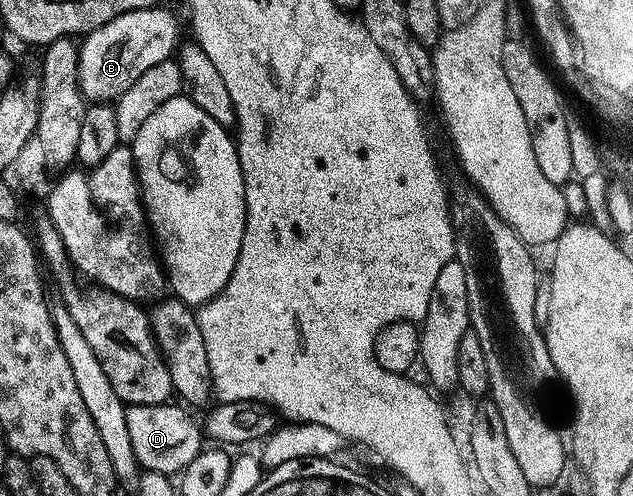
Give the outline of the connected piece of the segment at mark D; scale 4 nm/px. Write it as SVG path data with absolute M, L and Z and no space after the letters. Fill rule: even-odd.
M175 402L169 404L158 404L157 406L137 406L136 404L132 404L128 407L127 426L129 428L129 439L133 446L133 454L137 458L140 469L142 469L143 472L156 472L162 476L170 476L172 478L178 477L192 462L194 462L194 460L197 459L198 456L201 455L203 451L205 451L205 432L201 427L200 421L198 424L198 422L190 416L192 413L188 411L186 407L180 406L181 408L178 408L177 404L178 403Z

